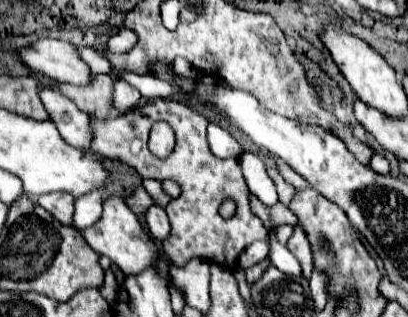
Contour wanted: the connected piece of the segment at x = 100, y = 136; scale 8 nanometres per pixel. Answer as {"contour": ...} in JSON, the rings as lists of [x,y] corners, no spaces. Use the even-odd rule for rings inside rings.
{"contour":[[[155,100],[109,120],[89,116],[89,126],[93,130],[93,152],[97,152],[99,156],[123,160],[125,164],[133,166],[143,178],[171,178],[181,184],[181,196],[177,198],[177,202],[171,202],[171,210],[175,212],[169,214],[171,238],[163,242],[163,252],[167,254],[167,258],[171,258],[171,264],[183,266],[193,258],[205,258],[209,262],[219,262],[221,266],[233,268],[237,264],[239,254],[251,242],[267,238],[267,228],[251,212],[249,188],[245,184],[237,158],[215,158],[205,138],[205,116],[187,106],[185,102]],[[157,120],[169,122],[177,134],[177,146],[173,154],[165,160],[157,158],[147,148],[149,130]],[[225,200],[235,202],[235,216],[231,220],[223,220],[219,214],[219,206]]]}

